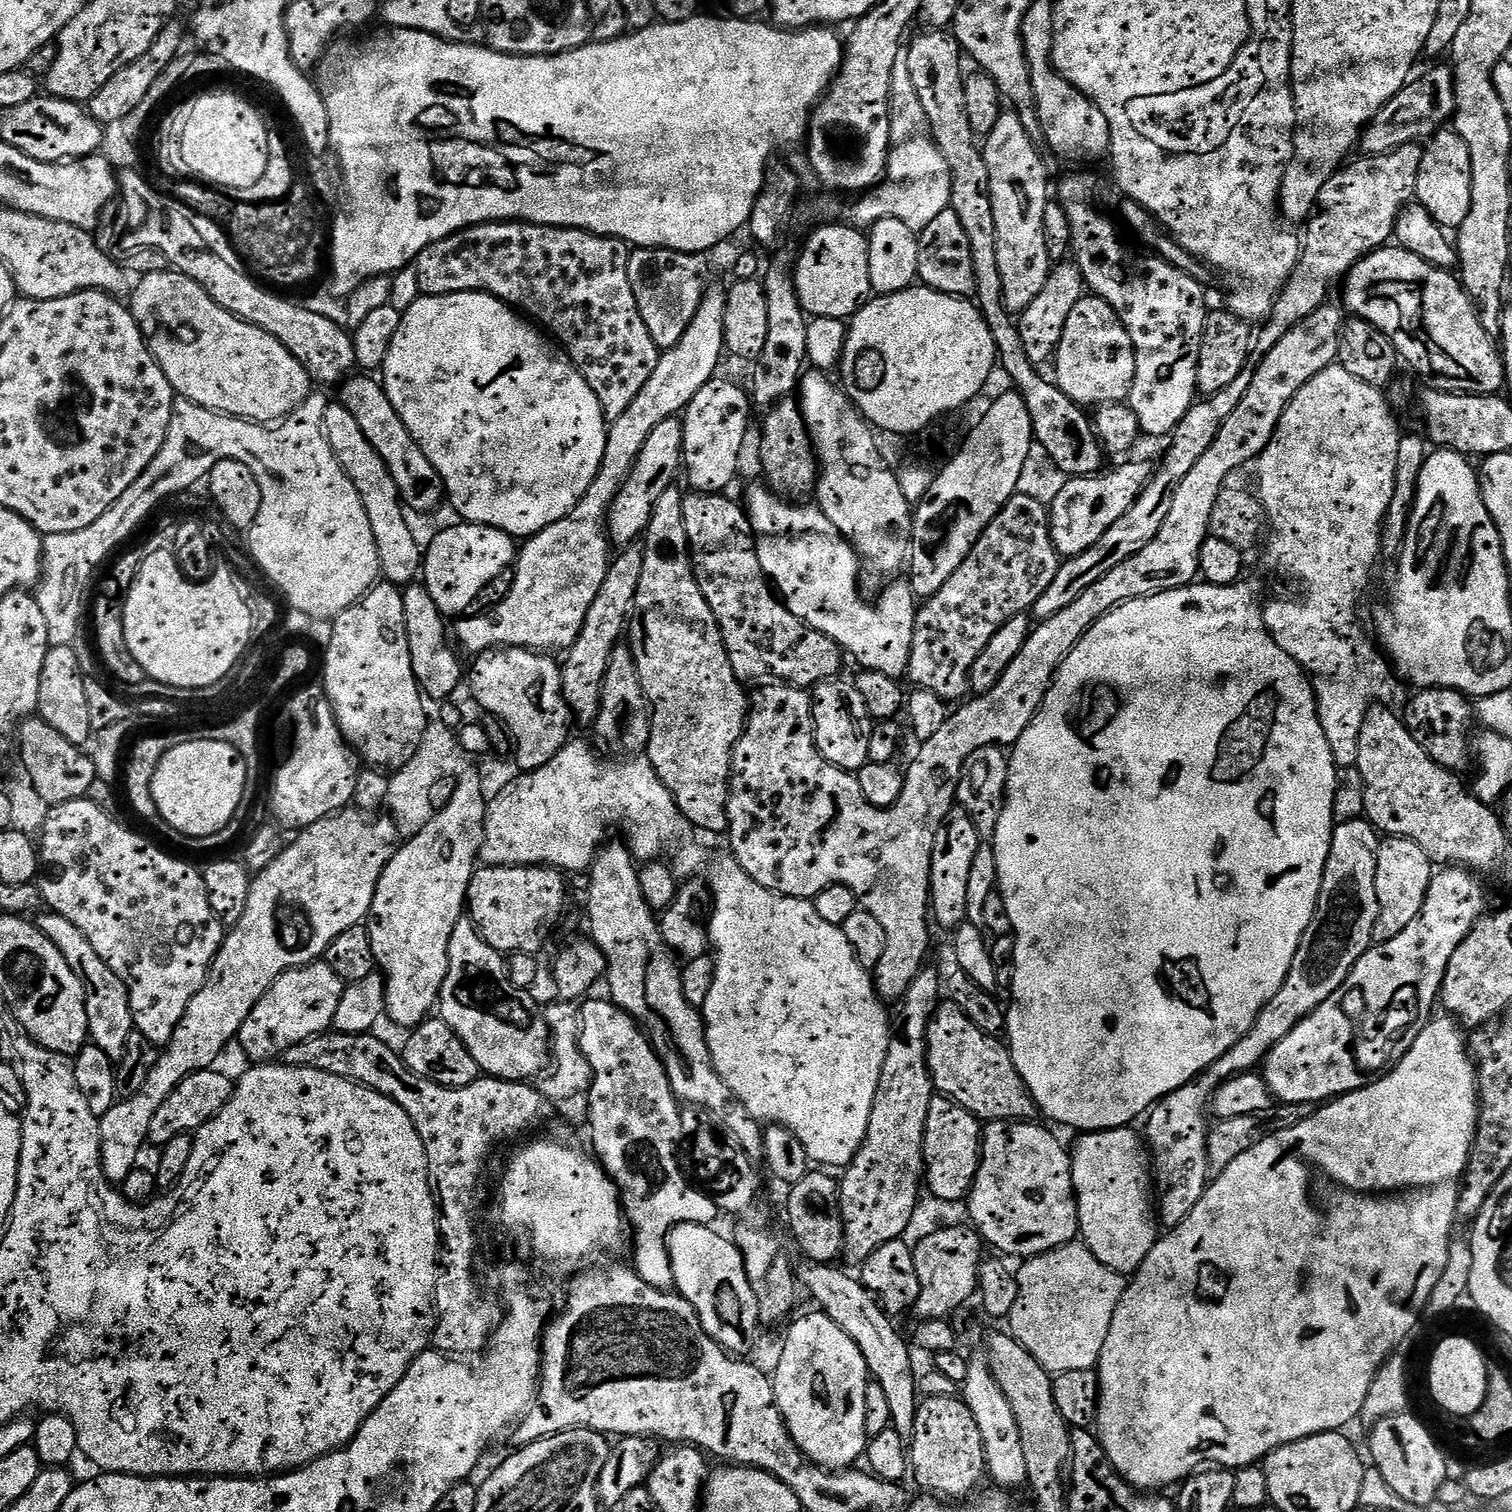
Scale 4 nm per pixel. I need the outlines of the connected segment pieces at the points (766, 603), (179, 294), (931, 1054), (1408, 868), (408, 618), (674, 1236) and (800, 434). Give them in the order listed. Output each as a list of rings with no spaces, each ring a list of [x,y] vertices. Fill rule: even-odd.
[[[692,492],[684,497],[684,517],[686,518],[686,534],[688,535],[688,548],[692,551],[692,570],[696,574],[696,581],[702,590],[702,594],[706,598],[706,602],[710,606],[710,610],[714,614],[714,618],[720,627],[720,633],[724,639],[724,649],[728,652],[730,658],[730,666],[734,670],[734,674],[741,682],[750,679],[756,680],[759,676],[764,676],[768,671],[772,671],[777,681],[792,685],[793,688],[811,689],[813,686],[821,684],[823,680],[830,680],[841,675],[840,672],[840,656],[842,657],[842,649],[837,646],[830,638],[826,638],[826,634],[818,634],[818,630],[814,630],[810,626],[806,626],[798,618],[794,618],[794,614],[790,614],[790,610],[774,595],[773,585],[767,576],[764,575],[762,566],[758,562],[758,554],[756,553],[756,537],[752,535],[752,524],[748,520],[747,511],[737,501],[726,498],[723,494],[713,494],[710,492]]]
[[[178,271],[143,275],[128,304],[173,391],[196,405],[266,426],[289,416],[312,393],[314,382],[308,371],[276,338],[222,309],[200,284]]]
[[[941,1002],[928,1023],[926,1034],[928,1065],[933,1089],[948,1096],[958,1106],[970,1110],[981,1122],[993,1120],[1037,1119],[1038,1109],[1022,1074],[1012,1061],[1012,1054],[1003,1039],[986,1034],[962,1014],[951,1002]]]
[[[1384,836],[1376,851],[1376,893],[1378,894],[1378,918],[1374,922],[1373,944],[1385,944],[1390,938],[1398,938],[1422,910],[1430,882],[1434,875],[1432,859],[1418,846],[1406,838]]]
[[[413,582],[403,589],[404,594],[404,621],[406,634],[410,642],[410,658],[414,666],[416,680],[421,689],[429,697],[436,696],[439,692],[450,694],[462,681],[460,675],[460,660],[448,649],[448,640],[444,635],[449,635],[450,628],[446,623],[444,613],[438,610],[434,598],[430,598],[427,588],[423,583]]]
[[[679,1224],[668,1235],[669,1254],[672,1256],[675,1291],[686,1298],[694,1306],[706,1334],[718,1342],[724,1351],[744,1358],[756,1344],[756,1328],[761,1327],[758,1318],[758,1298],[754,1298],[754,1290],[750,1290],[750,1282],[746,1278],[744,1256],[733,1241],[718,1238],[717,1234],[706,1225]]]
[[[796,398],[779,400],[763,413],[764,425],[760,428],[760,464],[764,467],[763,479],[777,496],[785,498],[808,498],[816,491],[816,452],[804,416],[800,412],[800,401]]]

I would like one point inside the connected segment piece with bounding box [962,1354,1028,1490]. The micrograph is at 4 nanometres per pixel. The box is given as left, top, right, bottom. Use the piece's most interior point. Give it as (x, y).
(1004, 1459)

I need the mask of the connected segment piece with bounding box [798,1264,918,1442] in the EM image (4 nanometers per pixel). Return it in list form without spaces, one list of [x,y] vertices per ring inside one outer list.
[[[812,1264],[811,1266],[804,1266],[808,1268],[799,1269],[798,1272],[798,1280],[799,1283],[802,1285],[803,1291],[804,1288],[806,1291],[809,1292],[810,1295],[813,1296],[814,1299],[817,1300],[819,1311],[823,1312],[825,1316],[829,1316],[830,1319],[839,1327],[842,1329],[842,1331],[845,1332],[846,1335],[851,1338],[851,1340],[854,1342],[854,1346],[858,1346],[858,1350],[862,1350],[862,1358],[866,1358],[866,1366],[868,1367],[868,1375],[871,1377],[871,1379],[874,1381],[875,1384],[878,1386],[882,1386],[882,1391],[886,1394],[886,1402],[890,1406],[890,1414],[892,1415],[892,1427],[896,1429],[896,1432],[899,1436],[905,1440],[905,1442],[911,1441],[912,1435],[914,1434],[914,1418],[916,1417],[916,1405],[918,1403],[918,1395],[916,1396],[916,1368],[914,1365],[912,1365],[912,1352],[913,1349],[910,1347],[908,1349],[908,1344],[906,1341],[903,1340],[902,1337],[900,1337],[900,1332],[898,1329],[895,1328],[894,1325],[892,1325],[893,1317],[889,1315],[889,1313],[885,1312],[883,1308],[880,1306],[880,1301],[876,1299],[875,1296],[873,1296],[872,1291],[866,1287],[866,1285],[863,1284],[855,1275],[852,1276],[848,1272],[843,1272],[842,1269],[836,1268],[840,1266],[833,1266],[832,1264]]]

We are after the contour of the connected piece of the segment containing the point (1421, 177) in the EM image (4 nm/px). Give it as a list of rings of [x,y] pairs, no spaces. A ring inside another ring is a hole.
[[[1441,130],[1427,141],[1422,166],[1418,169],[1416,200],[1431,214],[1434,222],[1445,230],[1455,230],[1470,214],[1470,150],[1454,130]]]

